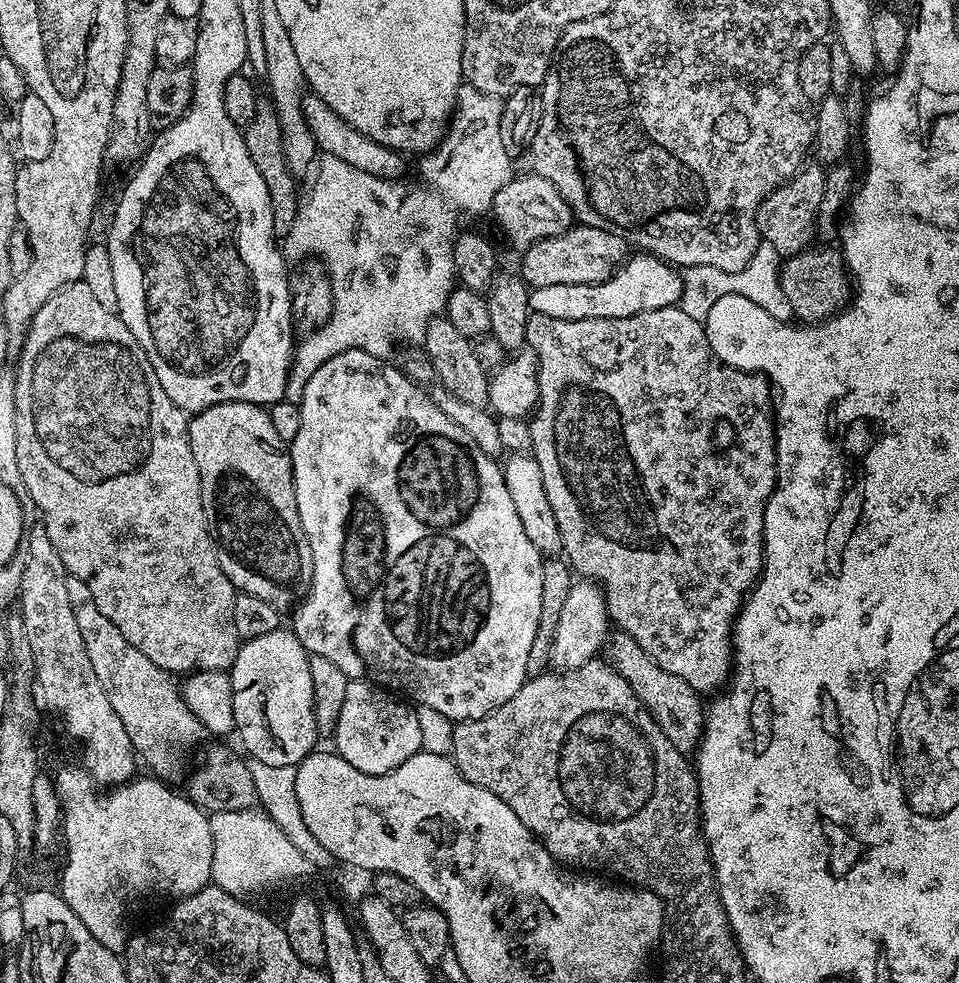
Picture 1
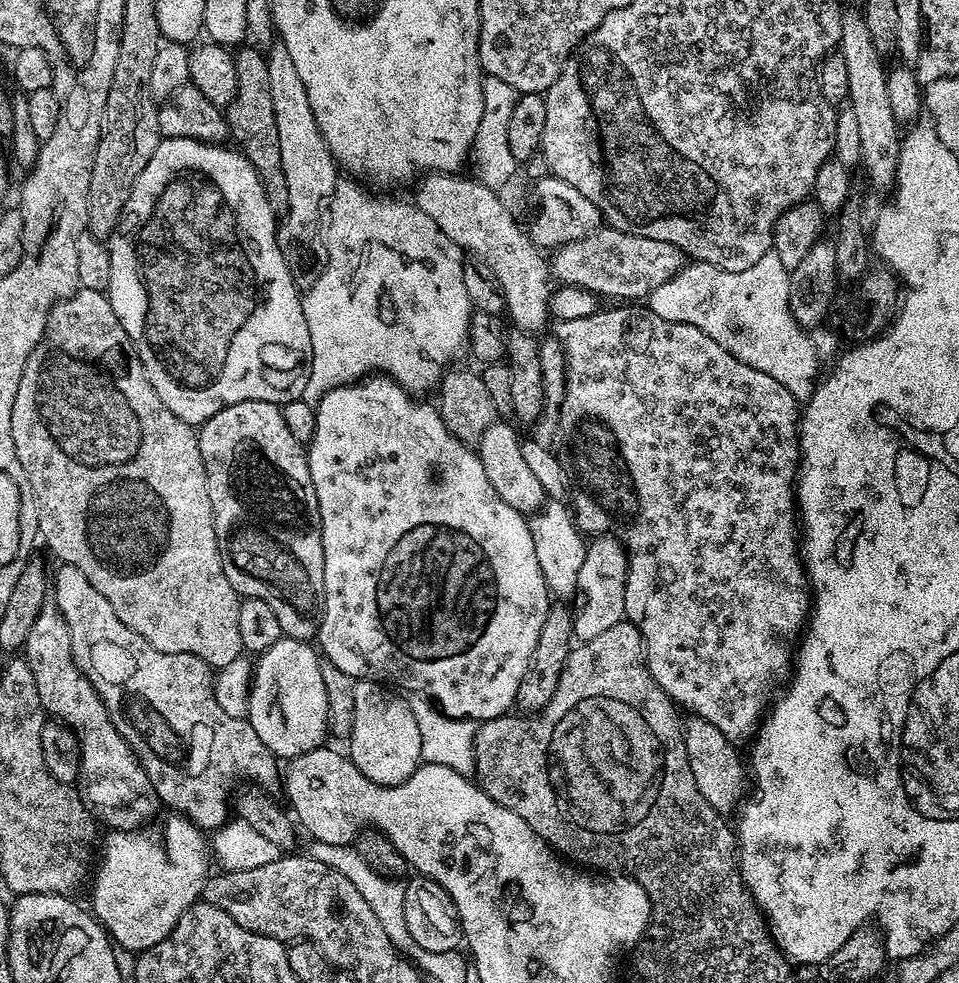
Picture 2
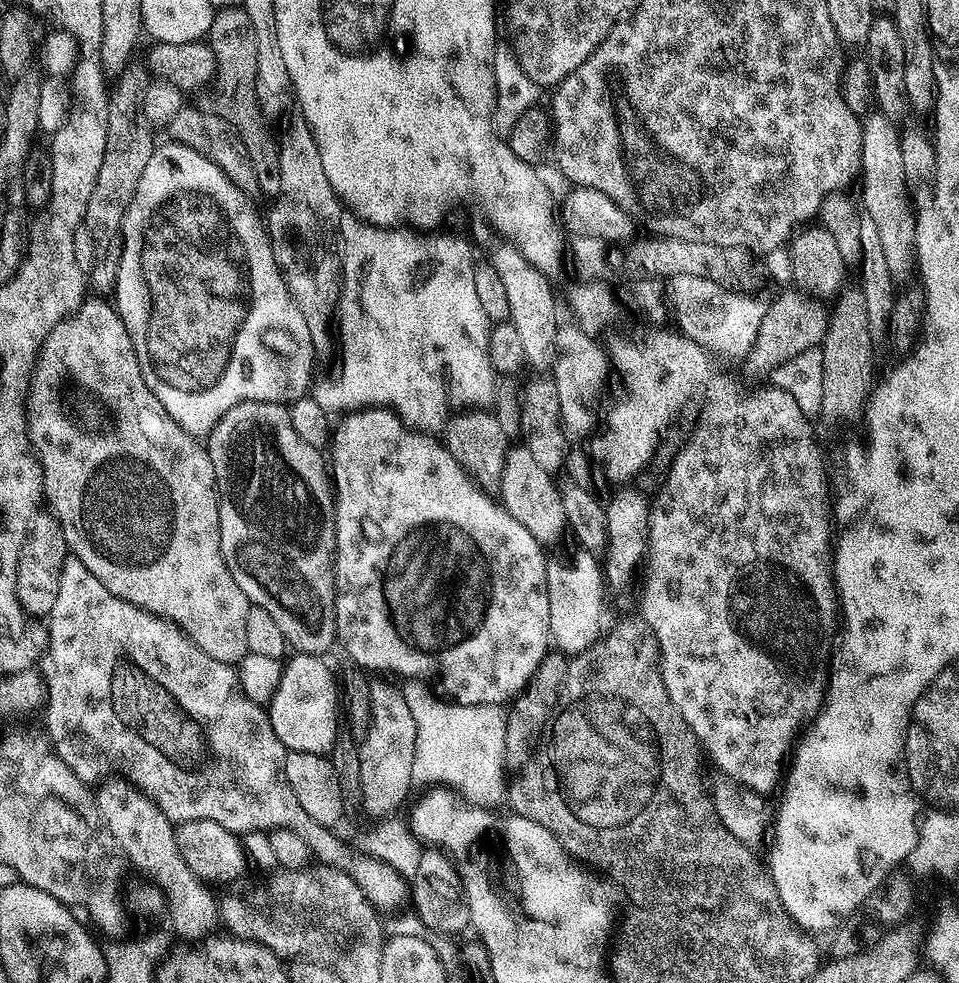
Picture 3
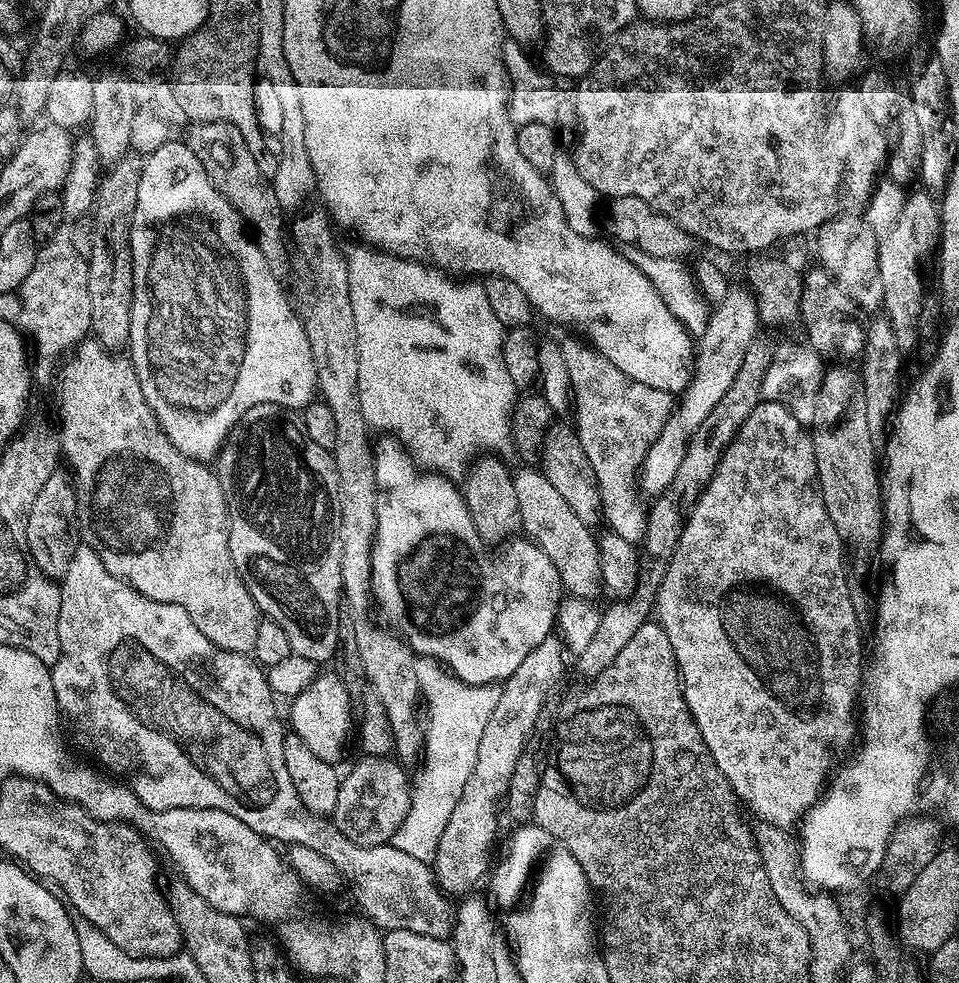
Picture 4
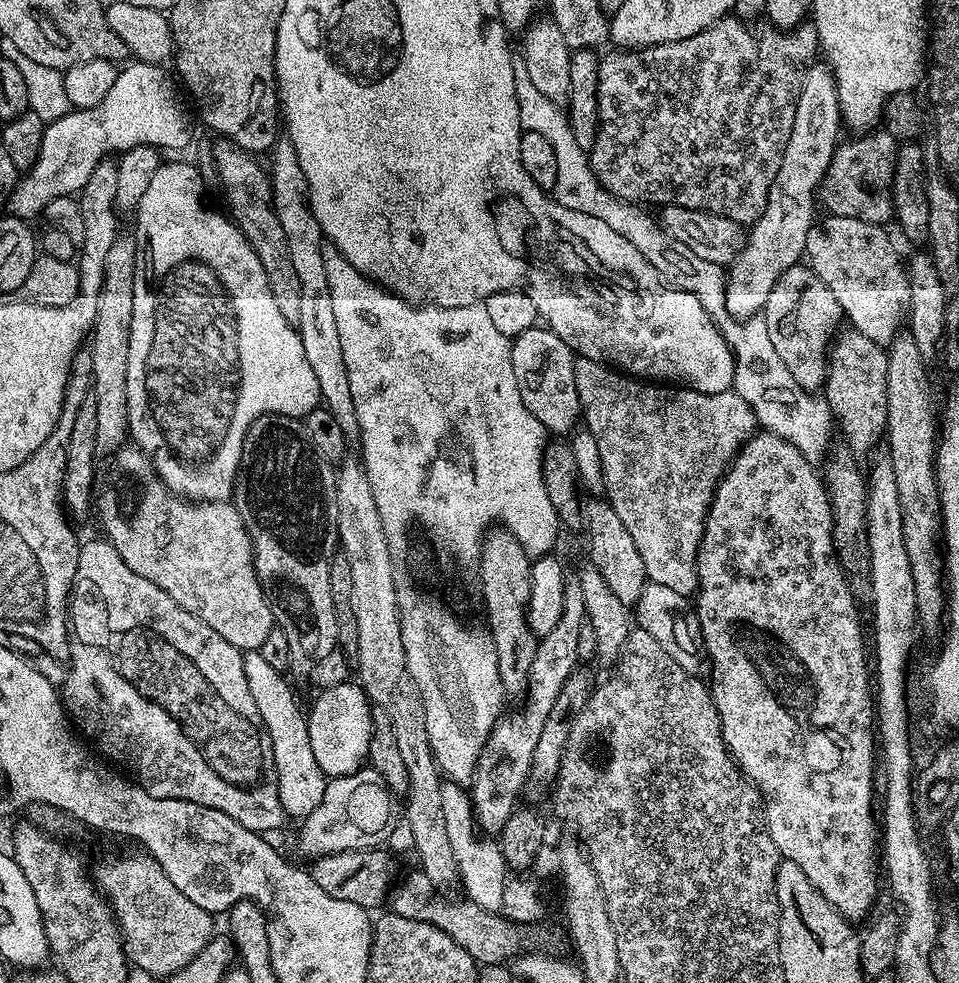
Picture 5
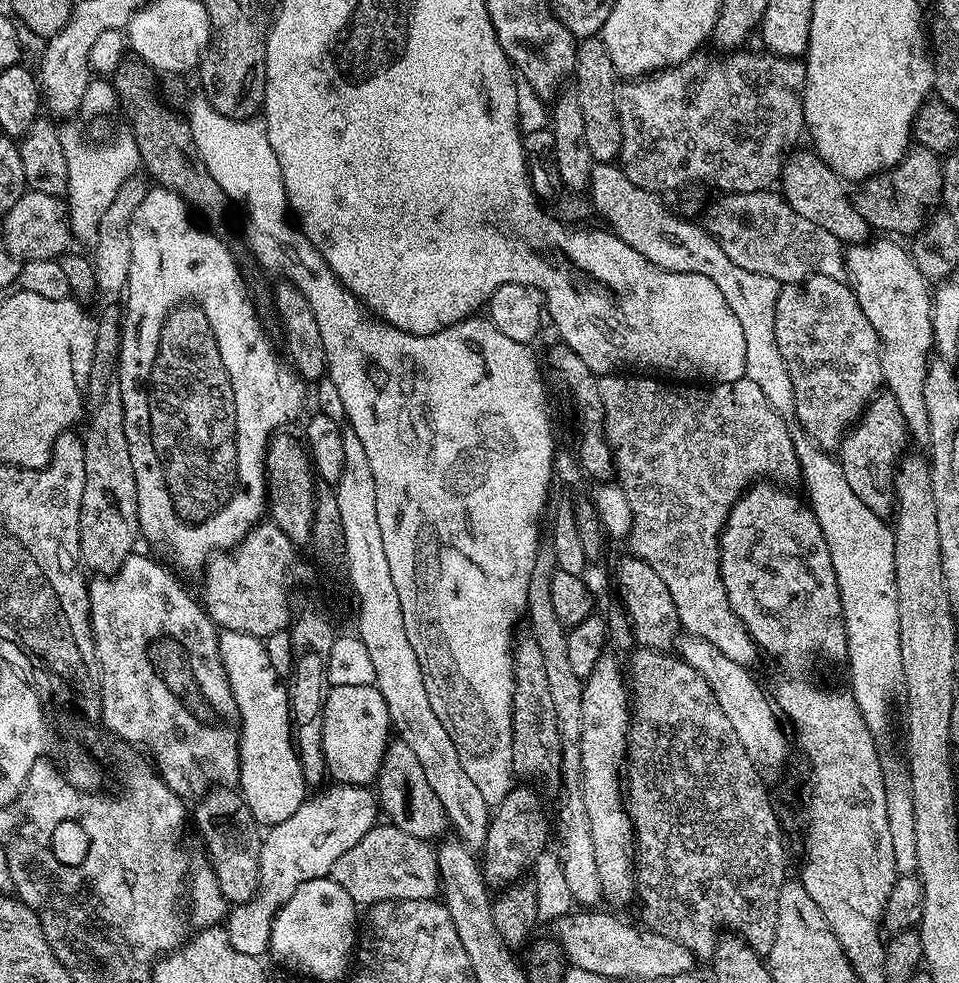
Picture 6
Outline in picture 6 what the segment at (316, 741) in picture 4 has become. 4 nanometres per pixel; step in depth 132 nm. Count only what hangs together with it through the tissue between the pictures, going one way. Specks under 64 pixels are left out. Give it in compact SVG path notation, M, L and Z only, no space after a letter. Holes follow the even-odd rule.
M371 684L332 688L324 700L322 750L328 776L342 784L368 786L380 774L384 751L388 749L390 725L382 694Z

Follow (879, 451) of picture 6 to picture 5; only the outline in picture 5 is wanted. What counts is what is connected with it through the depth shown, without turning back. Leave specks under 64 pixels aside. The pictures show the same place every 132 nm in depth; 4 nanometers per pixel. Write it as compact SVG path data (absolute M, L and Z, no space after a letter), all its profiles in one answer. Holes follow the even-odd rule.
M855 330L841 331L832 341L828 358L828 375L824 378L822 389L823 399L826 401L827 411L831 412L835 423L844 427L846 444L852 452L861 454L868 452L881 439L885 439L888 428L886 418L886 366L888 354L885 345L878 342L870 342L866 334Z

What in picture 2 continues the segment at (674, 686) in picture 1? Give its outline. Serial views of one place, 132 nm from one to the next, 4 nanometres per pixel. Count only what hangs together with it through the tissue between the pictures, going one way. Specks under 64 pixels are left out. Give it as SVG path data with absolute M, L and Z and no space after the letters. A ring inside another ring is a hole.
M689 715L687 719L682 724L686 758L690 762L690 774L694 774L694 782L698 782L698 794L702 794L706 802L710 802L714 811L721 814L735 813L746 796L746 764L745 761L744 764L740 761L740 756L736 753L737 745L728 740L726 734L718 730L718 726L706 722L706 718Z

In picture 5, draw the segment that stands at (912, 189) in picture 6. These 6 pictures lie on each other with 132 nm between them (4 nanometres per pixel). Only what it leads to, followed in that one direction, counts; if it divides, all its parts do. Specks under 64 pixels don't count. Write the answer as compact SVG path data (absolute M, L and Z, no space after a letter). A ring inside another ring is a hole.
M883 130L873 131L871 134L860 134L849 144L841 143L836 149L834 158L830 162L828 172L824 176L823 187L830 191L822 196L822 204L828 207L827 211L834 216L842 218L858 218L862 222L871 224L887 225L887 220L893 219L892 210L892 179L894 178L894 168L896 166L896 150L898 142L892 135Z

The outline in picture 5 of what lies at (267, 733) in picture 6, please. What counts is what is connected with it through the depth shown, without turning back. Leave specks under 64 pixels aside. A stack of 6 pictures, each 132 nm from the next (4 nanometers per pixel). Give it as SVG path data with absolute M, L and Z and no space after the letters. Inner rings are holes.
M259 650L244 652L244 665L246 682L250 682L250 694L254 702L258 702L258 714L262 714L262 722L270 734L270 746L274 750L278 798L289 817L309 816L318 806L318 802L322 802L322 794L326 794L328 780L314 759L314 750L310 750L305 709L303 707L300 709L300 704L296 701L291 686L288 685L289 677L274 670L274 666L269 666Z

